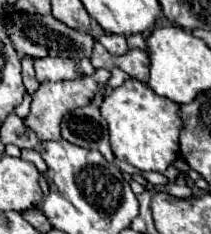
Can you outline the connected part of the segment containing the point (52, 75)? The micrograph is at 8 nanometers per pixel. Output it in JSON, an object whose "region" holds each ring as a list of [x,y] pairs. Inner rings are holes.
{"region":[[[60,57],[36,59],[34,69],[36,69],[36,79],[40,83],[44,83],[44,81],[66,81],[66,79],[76,79],[82,75],[76,69],[76,61],[60,59]]]}

